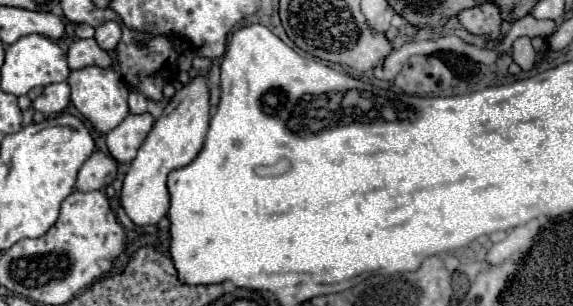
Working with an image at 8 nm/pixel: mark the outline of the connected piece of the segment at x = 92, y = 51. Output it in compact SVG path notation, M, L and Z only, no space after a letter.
M94 38L88 40L74 40L68 48L68 66L70 70L80 70L86 66L100 66L108 68L112 64L108 52L104 52Z

